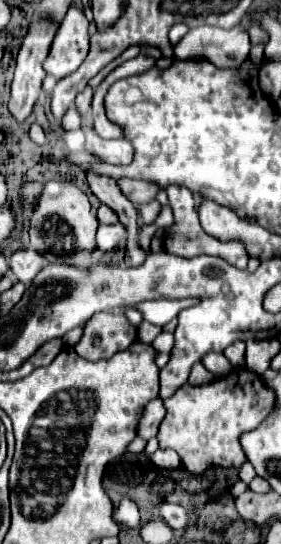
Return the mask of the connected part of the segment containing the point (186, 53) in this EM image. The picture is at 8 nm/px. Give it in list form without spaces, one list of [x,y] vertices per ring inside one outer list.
[[[237,24],[231,30],[211,26],[191,28],[187,36],[175,44],[173,52],[177,60],[205,58],[219,68],[233,68],[249,56],[249,48],[251,40],[247,36],[247,30]]]

